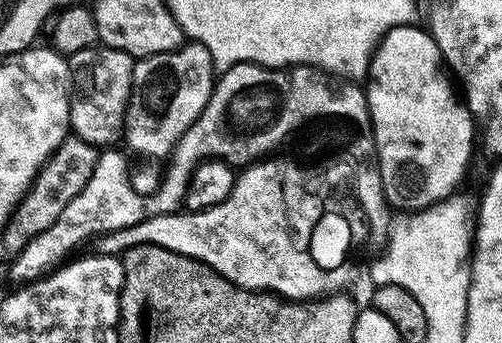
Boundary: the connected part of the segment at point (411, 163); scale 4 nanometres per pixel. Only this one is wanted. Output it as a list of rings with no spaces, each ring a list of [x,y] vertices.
[[[403,25],[386,32],[371,56],[365,77],[365,112],[371,121],[370,135],[375,137],[384,196],[392,209],[418,210],[446,201],[450,197],[447,195],[462,182],[467,172],[475,138],[477,142],[477,124],[466,103],[455,97],[456,85],[453,80],[451,85],[450,79],[437,42],[430,31],[421,30],[416,25]]]

